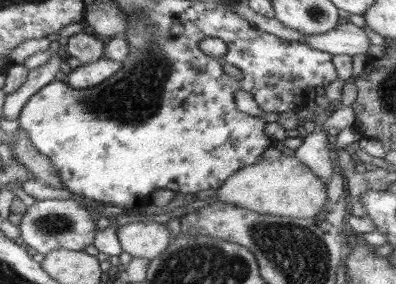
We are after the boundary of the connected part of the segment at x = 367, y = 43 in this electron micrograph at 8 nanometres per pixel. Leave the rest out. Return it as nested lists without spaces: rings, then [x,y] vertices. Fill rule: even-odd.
[[[346,19],[328,33],[306,36],[304,43],[316,50],[331,53],[332,56],[367,54],[371,47],[371,41],[364,29]]]

